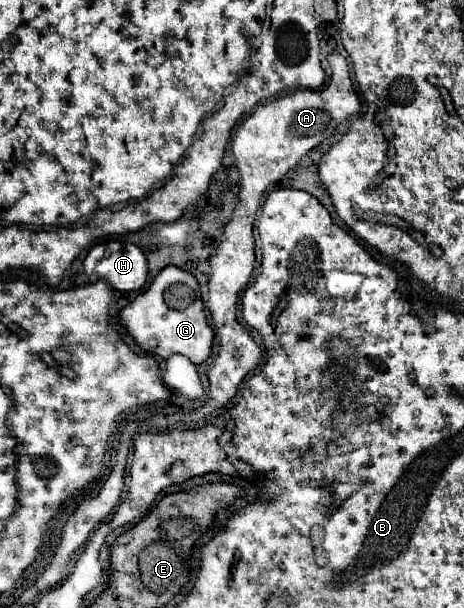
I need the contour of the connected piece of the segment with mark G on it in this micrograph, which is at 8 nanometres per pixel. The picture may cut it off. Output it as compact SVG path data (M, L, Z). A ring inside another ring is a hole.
M164 267L154 277L150 287L120 311L120 325L138 343L138 347L142 347L142 351L162 359L180 353L186 355L194 365L200 365L208 359L212 349L214 331L206 323L200 285L180 267Z

